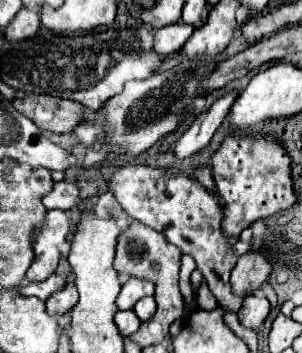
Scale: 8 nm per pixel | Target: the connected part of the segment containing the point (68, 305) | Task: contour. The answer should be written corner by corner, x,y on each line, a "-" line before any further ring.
71,273
71,275
67,277
67,287
65,287
63,291
55,293
51,299
47,299
47,313
49,313
49,315
65,315
65,313
69,313
69,311
75,307
79,295
77,295
77,291
75,291
73,279
75,279
75,277
73,277
73,273

